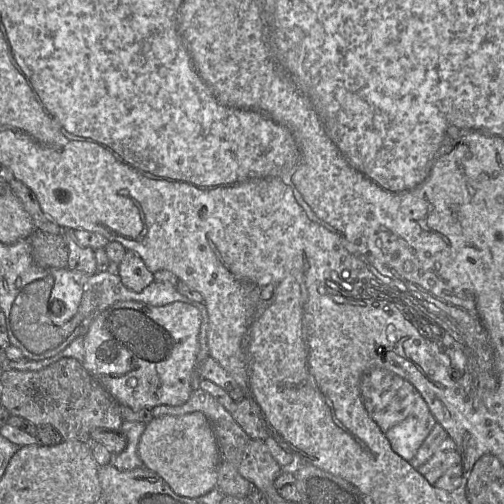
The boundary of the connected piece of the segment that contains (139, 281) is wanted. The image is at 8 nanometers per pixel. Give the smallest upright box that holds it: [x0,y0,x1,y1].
[117,252,154,292]

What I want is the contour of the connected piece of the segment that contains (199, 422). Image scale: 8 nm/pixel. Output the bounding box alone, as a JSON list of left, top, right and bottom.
[137,412,219,499]

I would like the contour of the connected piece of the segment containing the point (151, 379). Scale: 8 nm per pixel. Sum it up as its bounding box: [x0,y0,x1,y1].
[83,301,201,411]

